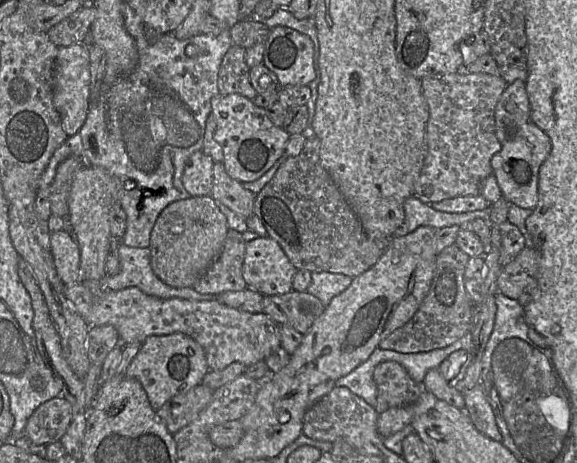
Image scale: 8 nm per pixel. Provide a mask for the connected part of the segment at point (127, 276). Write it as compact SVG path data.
M119 245L120 269L115 275L107 275L102 281L105 289L117 291L137 287L143 293L161 299L214 300L214 294L201 294L192 287L172 287L162 281L152 270L150 249Z

